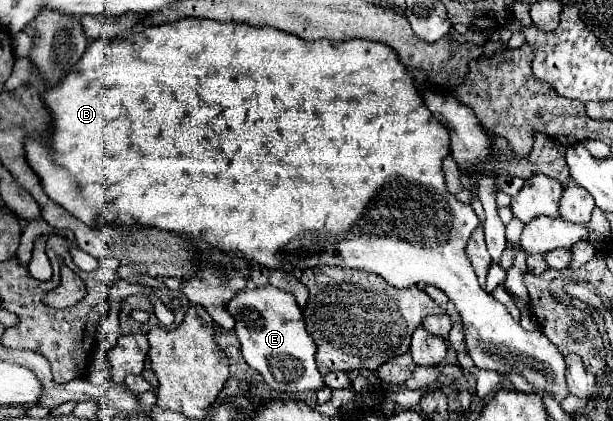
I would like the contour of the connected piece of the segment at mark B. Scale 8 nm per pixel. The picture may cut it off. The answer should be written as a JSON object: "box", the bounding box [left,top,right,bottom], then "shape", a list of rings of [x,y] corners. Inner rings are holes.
{"box":[25,17,569,403],"shape":[[[183,17],[179,21],[147,27],[139,23],[131,29],[129,37],[103,37],[89,43],[83,57],[77,61],[75,71],[61,79],[61,83],[55,83],[46,89],[43,103],[53,119],[53,135],[49,135],[45,143],[41,143],[41,139],[25,139],[25,159],[29,159],[29,167],[37,171],[45,193],[55,203],[65,207],[71,215],[77,215],[77,219],[81,219],[83,223],[98,227],[109,223],[125,237],[135,237],[135,231],[141,227],[183,233],[205,239],[209,245],[225,251],[225,255],[229,255],[231,259],[259,263],[263,267],[281,269],[287,273],[295,269],[305,271],[307,267],[323,263],[377,273],[389,285],[399,289],[419,283],[435,285],[443,289],[447,297],[455,303],[463,323],[465,345],[477,367],[497,373],[519,373],[529,385],[547,391],[559,403],[567,397],[569,389],[565,381],[563,353],[541,331],[525,331],[511,317],[505,305],[501,305],[485,289],[481,289],[465,253],[465,245],[481,221],[471,205],[457,201],[445,189],[441,161],[449,153],[449,133],[425,107],[417,85],[413,83],[405,65],[401,65],[401,61],[397,59],[397,53],[383,43],[363,39],[353,39],[345,43],[321,39],[309,43],[273,27],[253,27],[235,21],[223,23],[203,17]],[[107,208],[109,213],[103,217],[102,212]]]}

